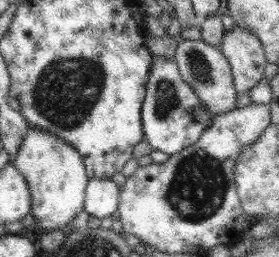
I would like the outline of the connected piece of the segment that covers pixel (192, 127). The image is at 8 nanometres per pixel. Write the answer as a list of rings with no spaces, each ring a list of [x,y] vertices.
[[[153,54],[151,72],[146,84],[146,95],[142,105],[143,139],[156,151],[174,155],[189,145],[194,145],[212,119],[208,109],[198,100],[193,89],[181,78],[174,59]]]

